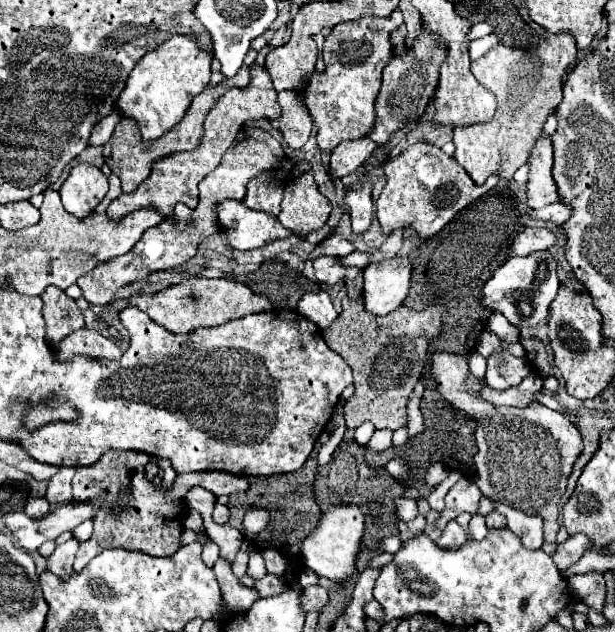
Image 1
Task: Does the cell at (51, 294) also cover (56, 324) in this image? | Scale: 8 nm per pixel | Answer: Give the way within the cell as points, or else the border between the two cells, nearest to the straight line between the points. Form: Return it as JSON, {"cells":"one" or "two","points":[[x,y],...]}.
{"cells":"one","points":[[55,308]]}

